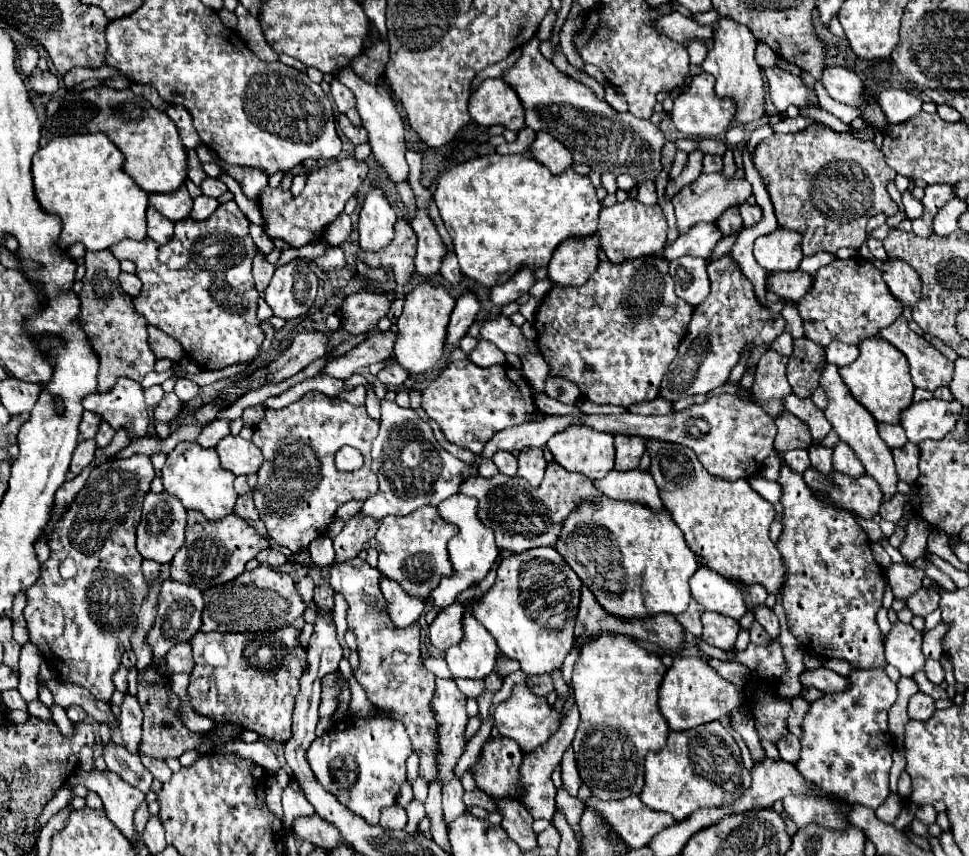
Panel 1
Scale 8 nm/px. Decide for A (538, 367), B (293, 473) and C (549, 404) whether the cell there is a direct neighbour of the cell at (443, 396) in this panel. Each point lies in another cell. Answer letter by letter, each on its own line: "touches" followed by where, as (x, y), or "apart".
A: touches (529, 384)
B: apart
C: touches (533, 400)

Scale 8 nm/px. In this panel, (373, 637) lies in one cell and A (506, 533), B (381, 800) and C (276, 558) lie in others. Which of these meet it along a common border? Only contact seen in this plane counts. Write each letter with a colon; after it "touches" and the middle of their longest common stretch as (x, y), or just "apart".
A: apart
B: touches (405, 729)
C: apart

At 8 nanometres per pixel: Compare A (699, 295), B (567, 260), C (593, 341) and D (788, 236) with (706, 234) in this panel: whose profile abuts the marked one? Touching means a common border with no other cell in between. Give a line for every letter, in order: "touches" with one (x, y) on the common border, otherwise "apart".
A: touches (689, 255)
B: apart
C: touches (662, 258)
D: apart

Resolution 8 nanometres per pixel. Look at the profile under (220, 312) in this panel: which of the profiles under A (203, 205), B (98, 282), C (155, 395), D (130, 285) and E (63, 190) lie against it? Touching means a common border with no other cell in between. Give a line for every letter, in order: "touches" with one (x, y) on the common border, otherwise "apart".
A: touches (204, 219)
B: touches (138, 313)
C: apart
D: touches (141, 285)
E: touches (128, 238)

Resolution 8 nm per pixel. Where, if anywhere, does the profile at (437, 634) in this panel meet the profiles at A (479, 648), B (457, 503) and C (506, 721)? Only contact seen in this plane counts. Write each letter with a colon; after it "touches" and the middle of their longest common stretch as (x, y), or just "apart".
A: touches (462, 630)
B: touches (448, 605)
C: apart

